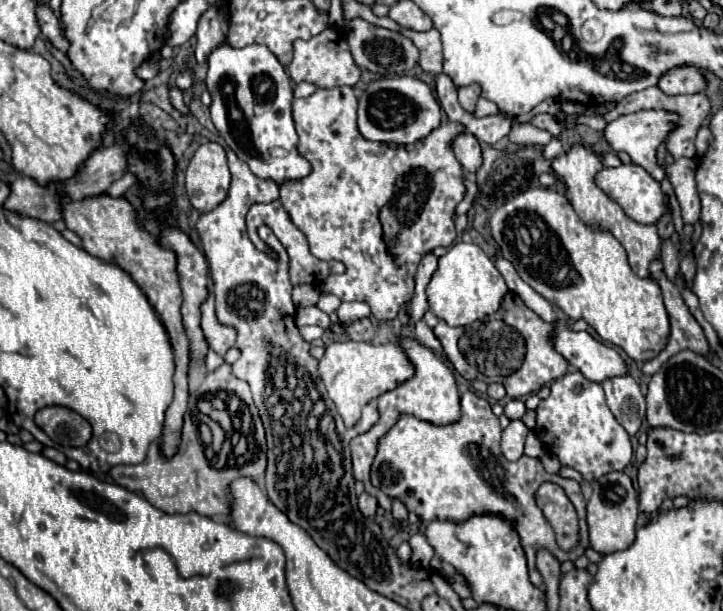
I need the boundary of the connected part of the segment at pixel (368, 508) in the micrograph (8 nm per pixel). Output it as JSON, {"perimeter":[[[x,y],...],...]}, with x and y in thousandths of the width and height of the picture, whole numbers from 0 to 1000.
{"perimeter":[[[501,807],[501,810],[495,813],[495,830],[498,830],[498,840],[501,840],[503,846],[515,846],[515,843],[520,840],[520,833],[523,833],[523,823],[520,823],[520,817],[517,817],[515,810]]]}

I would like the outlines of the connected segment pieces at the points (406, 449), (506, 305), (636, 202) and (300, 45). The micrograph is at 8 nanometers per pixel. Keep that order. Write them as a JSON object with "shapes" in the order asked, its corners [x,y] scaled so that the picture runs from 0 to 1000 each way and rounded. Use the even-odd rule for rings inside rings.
{"shapes":[[[[645,640],[636,650],[639,682],[622,696],[598,696],[575,686],[573,679],[553,679],[537,712],[523,718],[523,738],[512,768],[512,787],[539,817],[553,817],[564,836],[575,840],[586,853],[622,849],[636,856],[658,840],[692,840],[708,853],[719,872],[722,895],[730,912],[733,951],[750,961],[750,944],[741,931],[741,902],[758,899],[775,921],[791,918],[808,908],[816,895],[811,856],[811,818],[799,787],[761,777],[750,764],[747,751],[719,748],[705,758],[692,738],[692,692],[680,676],[678,660],[661,650],[656,640]],[[750,787],[772,791],[799,836],[801,890],[790,902],[779,902],[766,882],[761,856],[741,830],[739,810]]],[[[714,480],[697,483],[697,489],[694,489],[694,496],[692,496],[692,506],[689,506],[689,519],[692,519],[700,532],[711,535],[711,538],[725,552],[725,558],[728,558],[728,581],[725,581],[725,591],[722,591],[722,597],[716,601],[716,607],[689,620],[689,624],[697,630],[697,637],[700,637],[700,643],[703,643],[705,650],[725,650],[725,646],[741,643],[750,630],[755,630],[755,627],[761,627],[761,624],[766,624],[766,620],[772,620],[772,617],[777,617],[777,614],[783,610],[786,594],[783,594],[783,588],[766,571],[766,565],[763,565],[763,558],[761,558],[763,529],[750,525],[736,506],[730,506],[730,502],[725,499],[725,493],[719,489],[719,483],[714,483]]],[[[860,267],[858,273],[835,273],[833,280],[824,283],[824,293],[822,300],[846,326],[852,329],[863,349],[882,362],[882,365],[907,365],[913,358],[913,352],[918,349],[918,316],[913,309],[913,300],[902,293],[902,286],[888,277],[885,270],[877,270],[877,267]]],[[[451,44],[443,57],[432,64],[407,67],[407,97],[398,110],[398,119],[407,136],[434,136],[440,142],[465,142],[465,139],[492,139],[498,133],[501,113],[490,103],[484,77],[479,70],[479,54],[470,44]]]]}

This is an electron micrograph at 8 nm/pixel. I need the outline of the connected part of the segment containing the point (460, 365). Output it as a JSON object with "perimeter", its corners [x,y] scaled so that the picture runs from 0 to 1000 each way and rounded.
{"perimeter":[[[609,525],[609,529],[600,535],[600,548],[609,555],[609,561],[611,561],[611,568],[614,568],[622,594],[628,597],[628,604],[631,604],[633,610],[639,610],[639,614],[647,610],[653,601],[647,597],[647,591],[642,588],[642,581],[639,581],[636,571],[633,571],[633,555],[639,552],[639,535],[622,535],[620,529]]]}

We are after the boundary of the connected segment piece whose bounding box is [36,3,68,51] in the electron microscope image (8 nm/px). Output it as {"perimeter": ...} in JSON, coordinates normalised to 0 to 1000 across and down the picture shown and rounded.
{"perimeter":[[[55,5],[55,8],[50,11],[50,31],[53,31],[55,44],[58,44],[58,57],[61,57],[64,64],[69,64],[75,77],[80,77],[83,83],[91,83],[91,80],[94,80],[94,67],[91,67],[91,61],[89,61],[89,51],[86,51],[77,25],[75,25],[72,15],[66,11],[66,5]]]}

